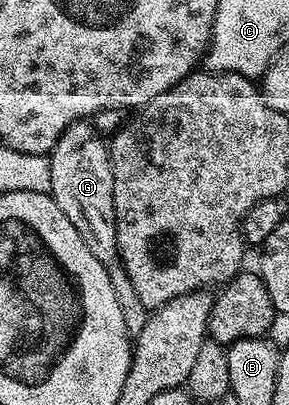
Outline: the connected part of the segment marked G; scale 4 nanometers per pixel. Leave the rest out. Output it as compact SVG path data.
M81 119L71 124L58 139L52 149L50 163L50 187L54 203L62 207L62 215L74 223L74 231L82 235L82 243L90 247L90 255L106 267L110 275L110 287L114 287L114 299L122 307L122 323L126 323L129 338L142 335L142 327L148 322L149 309L138 299L138 291L126 275L126 267L120 262L118 235L114 219L114 175L112 174L112 154L109 146L102 142L101 134L87 120Z

